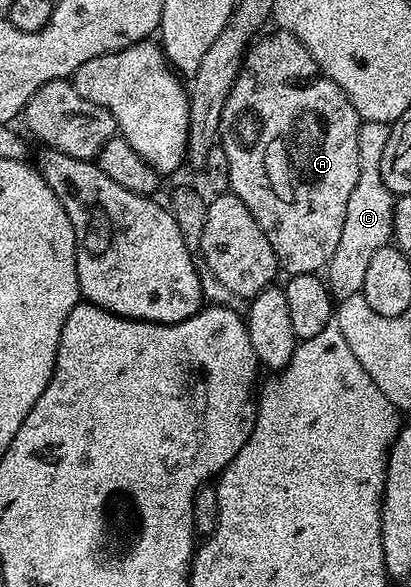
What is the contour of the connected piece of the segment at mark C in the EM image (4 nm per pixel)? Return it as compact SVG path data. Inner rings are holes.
M361 122L358 133L358 180L350 191L346 205L346 220L342 225L341 238L337 250L326 266L326 280L333 298L344 300L357 296L364 288L367 264L374 252L391 242L393 231L393 207L395 194L382 179L382 157L385 155L386 141L389 139L391 126Z

